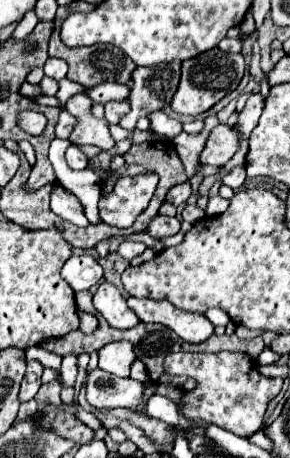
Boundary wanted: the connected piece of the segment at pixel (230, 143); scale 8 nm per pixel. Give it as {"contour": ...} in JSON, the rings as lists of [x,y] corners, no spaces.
{"contour":[[[216,125],[206,141],[206,147],[200,155],[200,161],[204,165],[214,165],[214,167],[222,167],[226,165],[232,155],[238,149],[238,135],[232,127],[228,125]]]}

